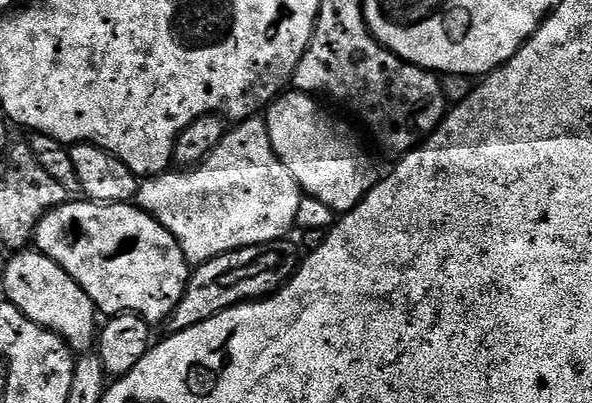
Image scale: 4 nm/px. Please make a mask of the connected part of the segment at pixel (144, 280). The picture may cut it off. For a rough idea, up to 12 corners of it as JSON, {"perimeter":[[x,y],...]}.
{"perimeter":[[133,203],[51,208],[33,247],[103,317],[165,321],[192,265]]}

